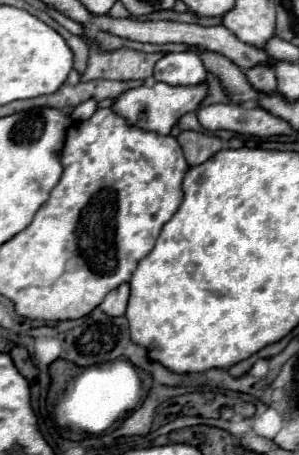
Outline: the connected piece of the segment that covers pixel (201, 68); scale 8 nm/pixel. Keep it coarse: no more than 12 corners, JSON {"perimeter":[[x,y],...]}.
{"perimeter":[[167,53],[153,71],[167,85],[199,85],[207,69],[197,53]]}

